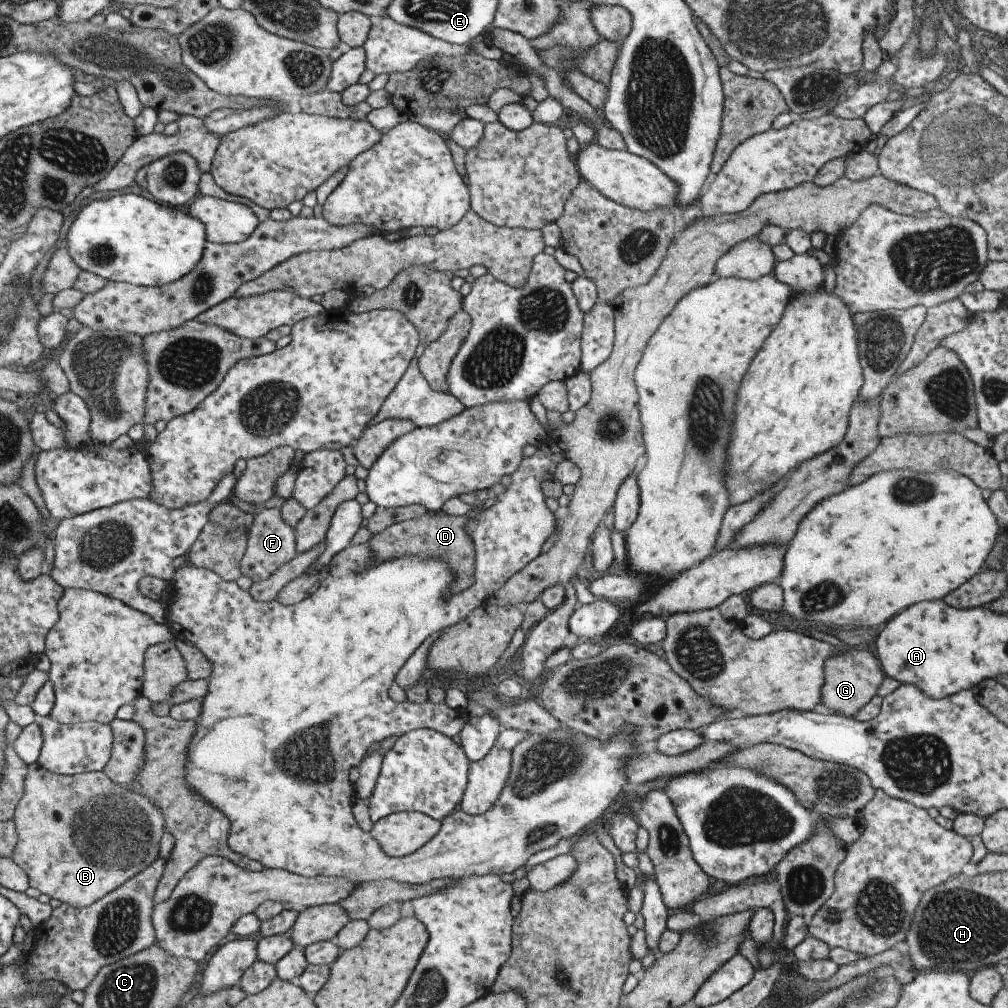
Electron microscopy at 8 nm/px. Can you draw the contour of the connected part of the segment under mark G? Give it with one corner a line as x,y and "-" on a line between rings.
851,646
851,648
845,653
838,652
824,662
824,679
819,691
818,708
833,715
843,715
853,719
857,711
876,694
885,674
880,669
877,658
873,658
866,646

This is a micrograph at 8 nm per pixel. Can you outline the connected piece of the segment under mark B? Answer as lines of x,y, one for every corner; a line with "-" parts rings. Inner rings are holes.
36,762
27,765
23,794
12,818
17,840
10,858
25,873
28,886
78,909
92,905
147,868
157,858
158,842
165,831
162,812
150,799
112,783
102,770
58,775
41,769

